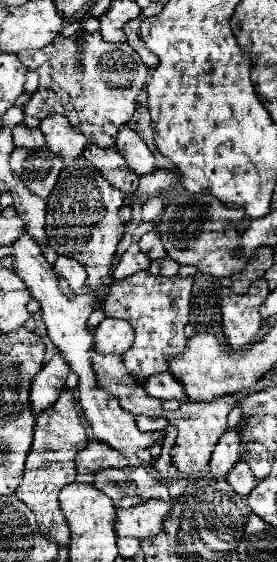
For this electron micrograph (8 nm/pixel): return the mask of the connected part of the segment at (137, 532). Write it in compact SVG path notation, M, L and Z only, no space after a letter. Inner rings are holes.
M149 499L145 503L139 503L137 507L121 509L117 511L115 533L119 537L139 537L139 539L157 535L157 531L163 527L165 515L169 515L169 511L175 505L177 505L177 499L171 499L171 501Z

